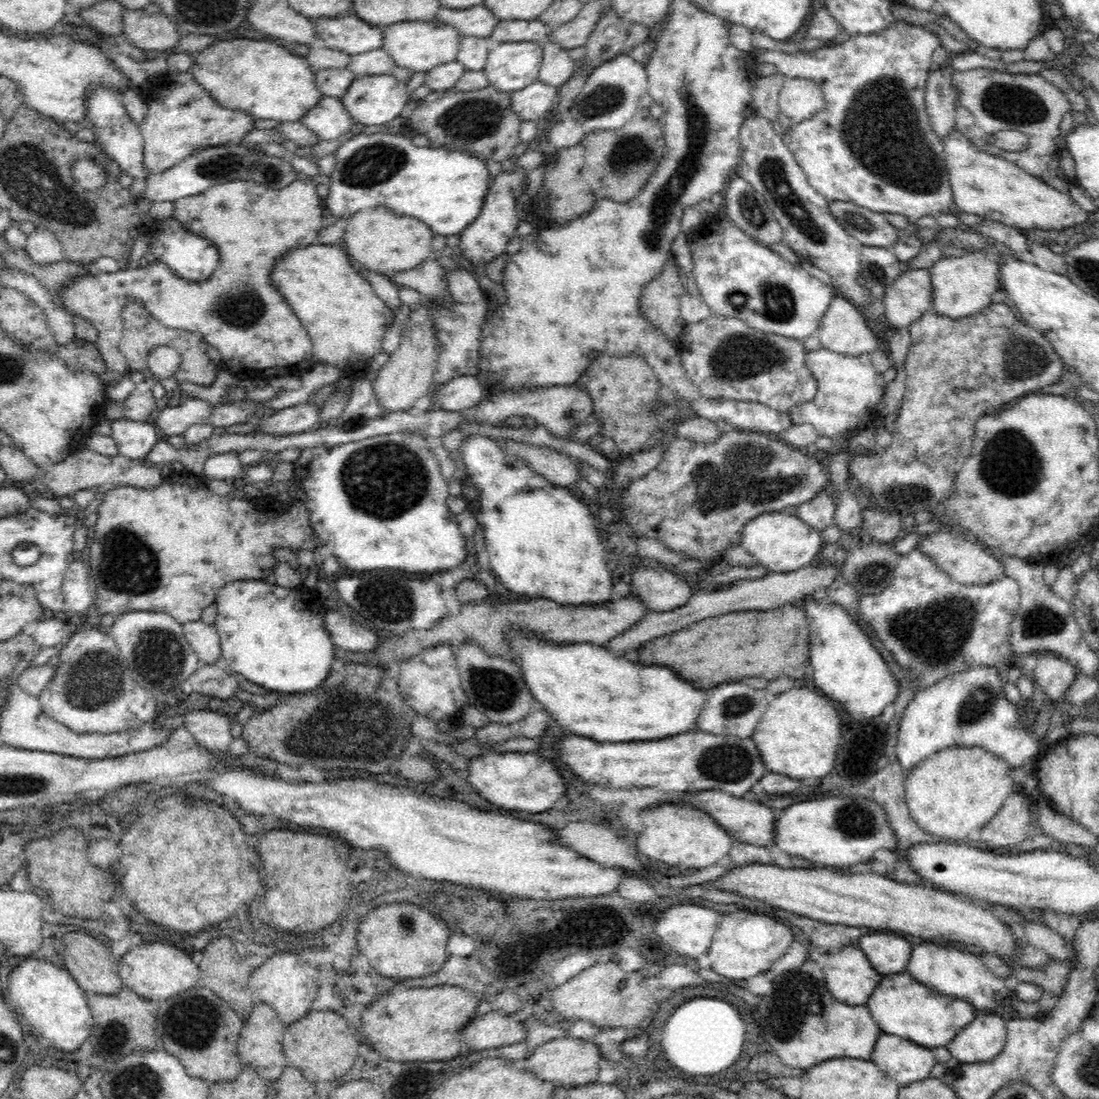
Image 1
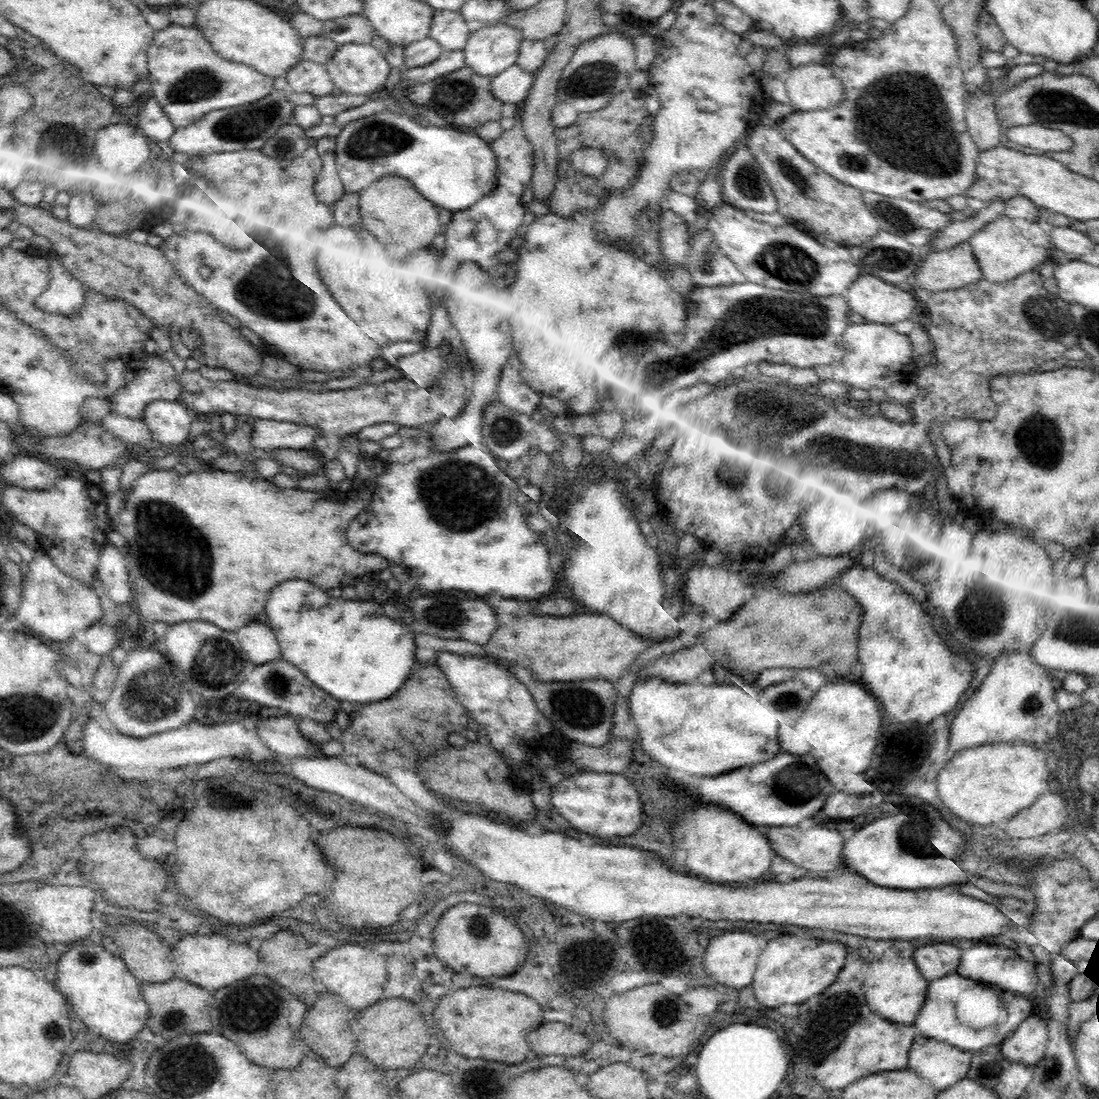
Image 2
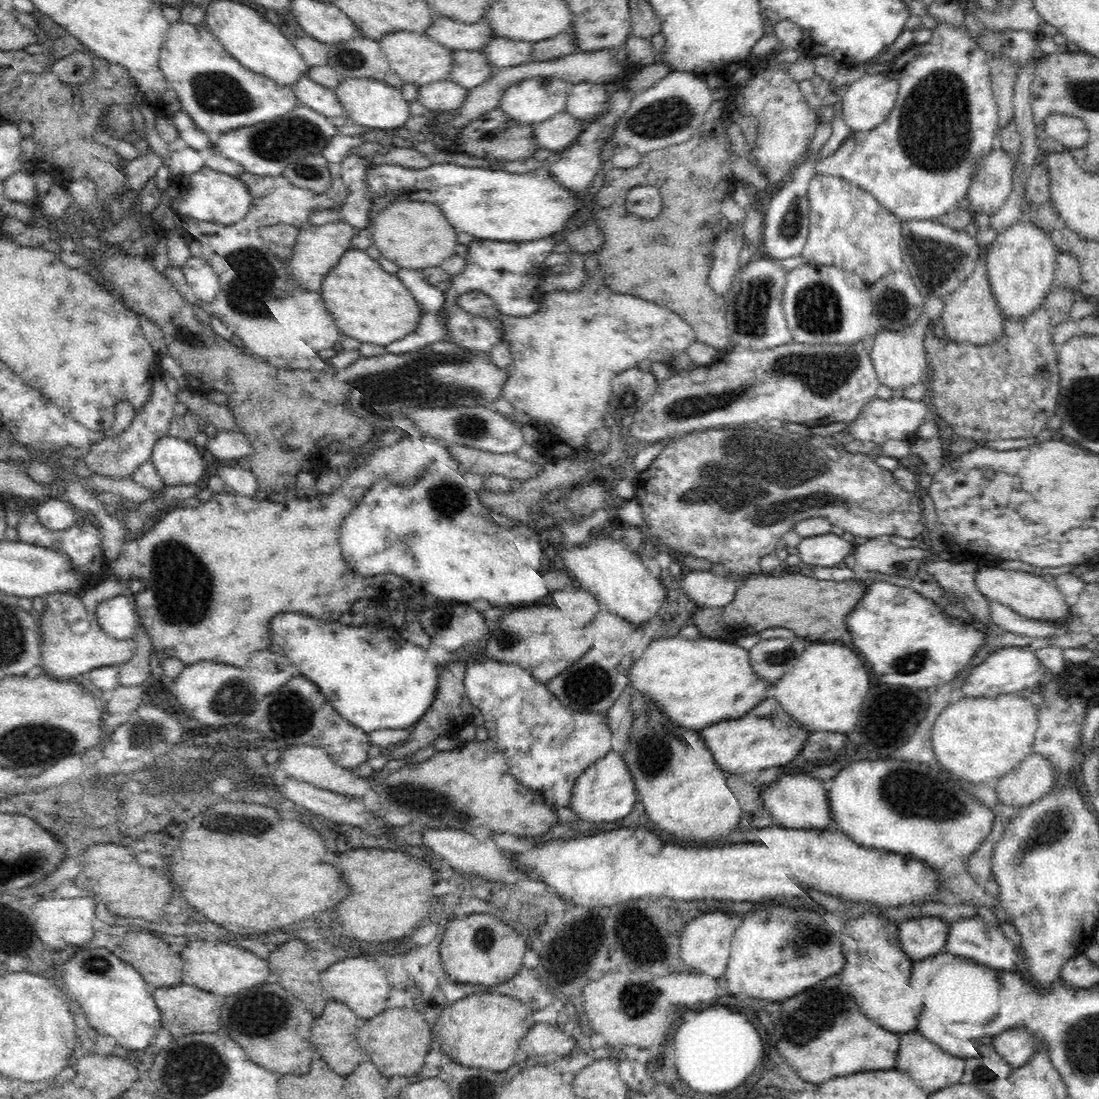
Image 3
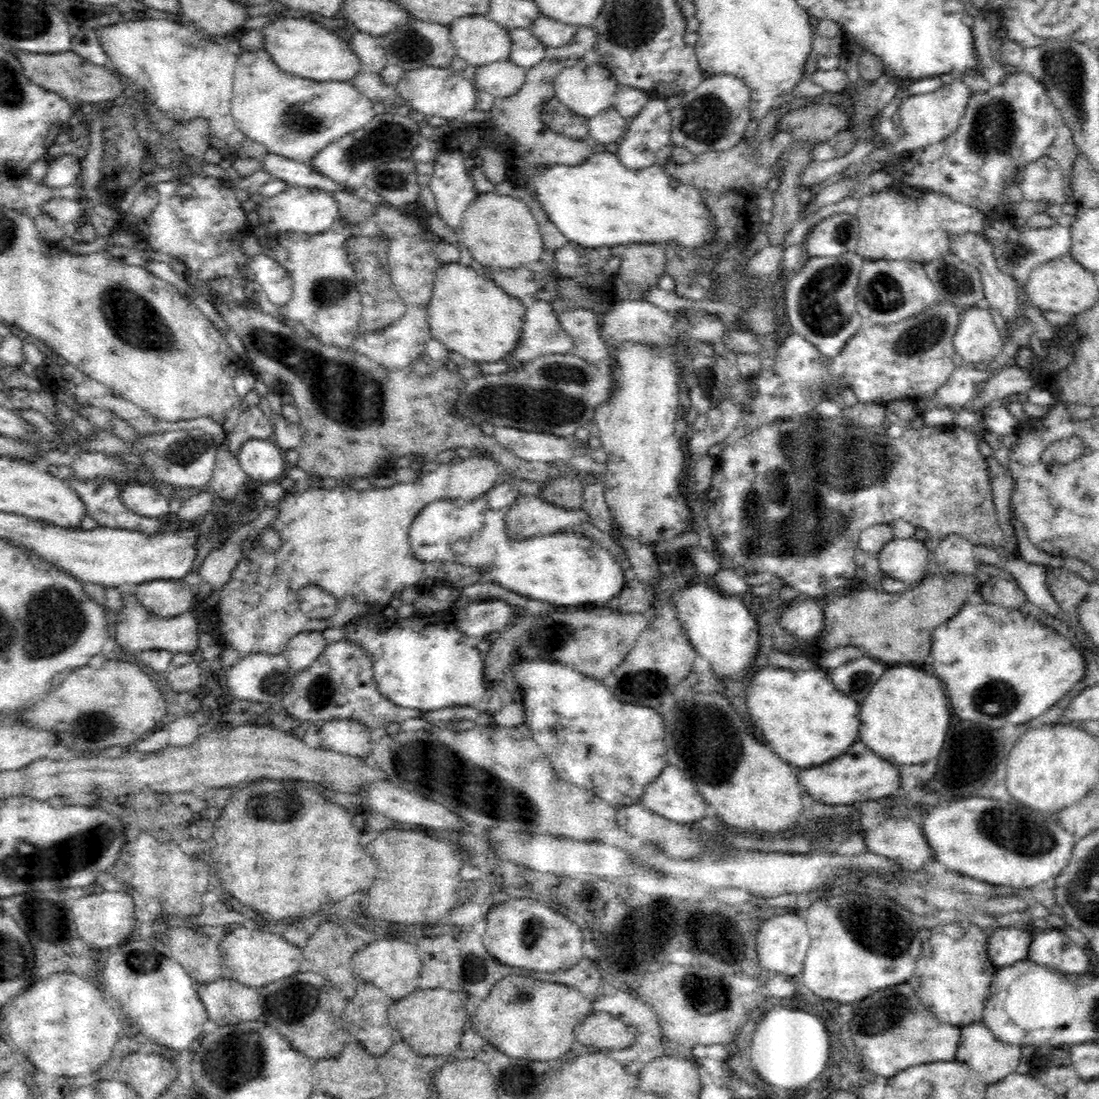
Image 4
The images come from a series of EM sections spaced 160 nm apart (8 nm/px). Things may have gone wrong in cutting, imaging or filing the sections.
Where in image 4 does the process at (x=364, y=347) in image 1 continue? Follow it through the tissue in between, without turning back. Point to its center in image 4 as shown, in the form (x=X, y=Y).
(x=471, y=315)

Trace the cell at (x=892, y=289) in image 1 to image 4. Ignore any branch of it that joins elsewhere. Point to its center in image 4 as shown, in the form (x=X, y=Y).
(x=1062, y=286)

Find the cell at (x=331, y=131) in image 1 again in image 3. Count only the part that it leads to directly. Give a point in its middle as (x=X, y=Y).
(x=322, y=100)

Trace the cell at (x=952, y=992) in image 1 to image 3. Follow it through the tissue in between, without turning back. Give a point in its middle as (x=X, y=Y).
(x=976, y=940)

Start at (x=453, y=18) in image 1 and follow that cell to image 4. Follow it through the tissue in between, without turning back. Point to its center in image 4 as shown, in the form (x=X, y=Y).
(x=512, y=13)

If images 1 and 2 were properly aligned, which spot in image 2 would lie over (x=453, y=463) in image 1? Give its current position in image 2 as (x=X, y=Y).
(x=504, y=459)

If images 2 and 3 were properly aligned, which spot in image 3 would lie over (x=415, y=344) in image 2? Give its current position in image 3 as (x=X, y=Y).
(x=391, y=349)

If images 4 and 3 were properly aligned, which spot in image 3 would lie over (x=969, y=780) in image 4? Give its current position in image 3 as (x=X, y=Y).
(x=895, y=740)

